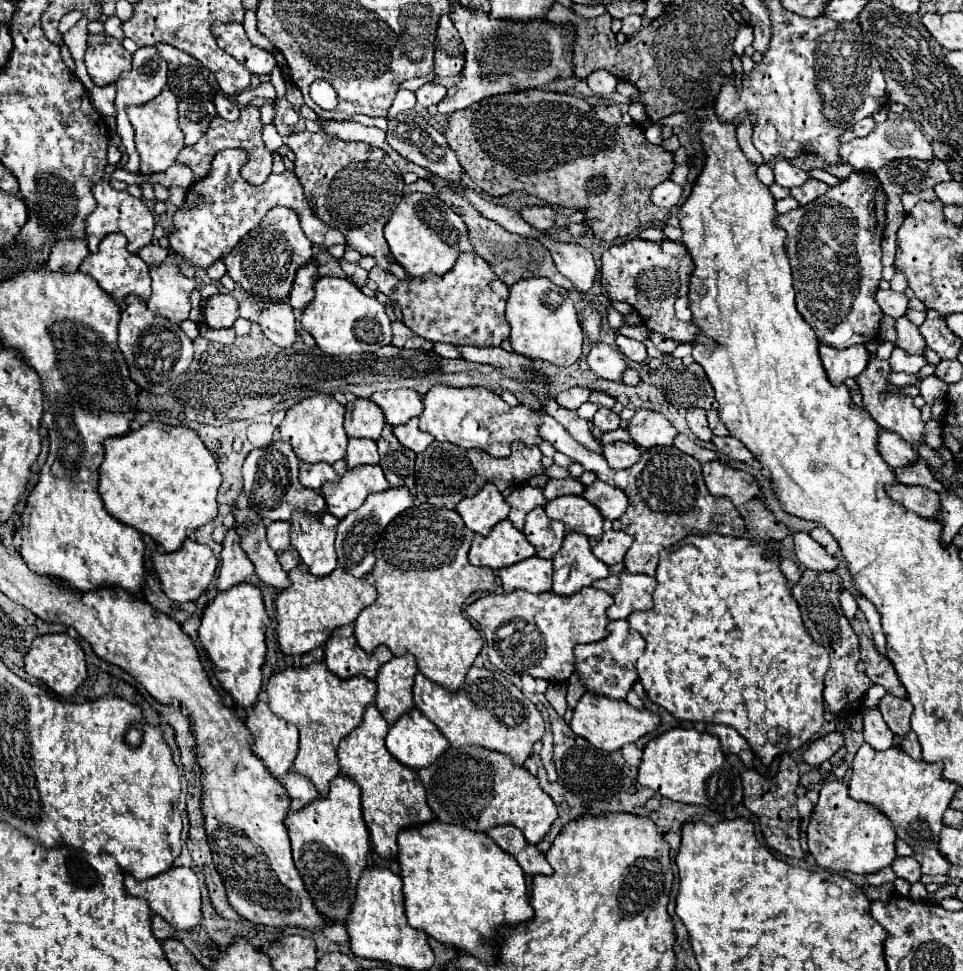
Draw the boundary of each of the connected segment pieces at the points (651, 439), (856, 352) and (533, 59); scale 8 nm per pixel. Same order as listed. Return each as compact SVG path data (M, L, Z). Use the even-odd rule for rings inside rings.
M637 409L629 421L629 435L641 449L649 449L655 445L671 445L677 431L661 413Z
M821 343L819 355L831 385L841 385L847 377L857 377L867 367L869 361L869 351L863 345L833 349Z
M451 1L449 17L459 31L465 47L465 67L461 71L461 81L457 85L451 85L445 99L437 105L443 117L451 115L453 111L467 109L491 95L537 89L555 79L567 79L573 75L573 25L557 25L547 19L491 19L489 9L489 3L483 3L479 7L465 7Z

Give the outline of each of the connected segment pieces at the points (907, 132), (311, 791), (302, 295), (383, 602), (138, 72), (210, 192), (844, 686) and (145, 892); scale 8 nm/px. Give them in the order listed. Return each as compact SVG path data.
M889 117L885 123L877 125L875 131L871 131L871 135L861 137L861 139L853 139L849 143L843 143L839 147L839 157L843 159L845 165L853 167L855 171L877 171L879 167L883 167L885 163L893 161L893 159L903 159L903 157L915 157L915 159L923 159L923 161L931 161L933 159L933 151L929 141L925 139L925 135L921 133L919 125L909 121L909 119L901 119L901 117Z
M289 771L285 777L279 779L279 783L285 787L291 799L291 811L299 811L317 799L317 789L313 787L313 783L295 771Z
M309 265L309 267L301 267L297 273L295 273L295 279L293 279L293 287L291 287L291 293L289 293L289 303L293 309L303 309L311 303L313 299L313 283L317 281L317 267Z
M419 503L397 515L383 531L379 543L375 545L375 587L377 599L373 605L365 607L355 621L355 637L363 651L373 651L377 645L387 645L393 655L411 653L417 659L419 671L451 689L457 691L473 665L475 657L483 647L483 639L477 629L461 615L461 605L475 591L493 591L495 571L489 567L473 567L467 559L473 533L467 531L461 515L453 509L431 507L431 503Z
M141 47L133 53L133 67L131 71L123 73L119 79L117 79L117 99L115 99L115 107L117 107L117 129L115 133L121 137L121 143L125 145L125 151L129 155L129 161L125 165L127 171L131 173L137 173L139 171L139 155L135 151L135 145L133 145L133 127L127 119L127 113L125 109L129 105L143 105L147 101L151 101L153 97L157 97L161 93L161 89L165 87L167 83L167 63L165 59L159 55L159 51L155 47Z
M237 149L219 151L213 159L211 173L205 179L191 185L185 205L177 209L173 217L175 231L169 235L171 251L175 251L183 261L191 263L193 267L207 269L213 261L229 253L231 247L235 247L243 235L247 235L253 227L257 227L265 217L265 213L275 205L291 207L299 213L301 227L311 243L325 247L331 247L335 243L345 243L345 237L337 229L331 229L327 223L323 223L317 215L311 213L303 195L303 187L299 179L293 175L293 171L285 171L281 175L271 173L263 185L253 187L239 173L245 161L247 161L245 151L237 151Z
M805 569L803 577L799 583L793 585L793 597L799 603L799 609L803 613L803 623L805 629L811 633L813 641L817 645L823 645L829 651L829 671L825 675L825 691L823 691L823 701L829 713L857 713L861 711L861 701L869 687L873 685L871 679L865 673L857 671L859 663L859 639L853 633L847 617L841 611L839 605L839 589L841 589L841 579L837 573L829 571L811 571Z
M171 867L165 873L149 877L145 881L137 881L133 875L125 875L125 889L133 897L141 897L149 903L151 911L161 915L175 929L195 929L201 921L201 893L199 879L189 867Z

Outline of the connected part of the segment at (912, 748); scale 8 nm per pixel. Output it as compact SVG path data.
M909 731L903 739L901 739L901 749L911 755L913 759L921 759L921 745L917 743L917 735L913 731Z

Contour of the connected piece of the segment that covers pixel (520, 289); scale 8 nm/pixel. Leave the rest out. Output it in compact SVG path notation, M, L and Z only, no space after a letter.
M521 279L511 287L505 319L511 327L511 347L527 359L541 359L551 365L571 365L581 357L583 331L569 293L549 279Z

